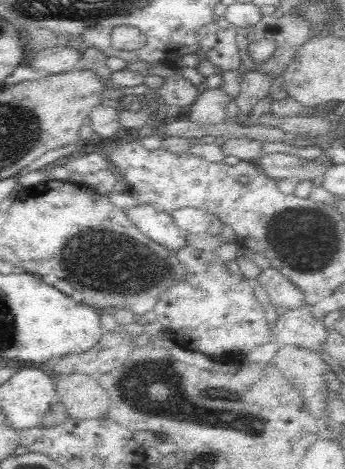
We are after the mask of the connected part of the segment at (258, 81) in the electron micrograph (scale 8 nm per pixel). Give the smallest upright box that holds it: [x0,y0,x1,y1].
[236,71,273,118]

